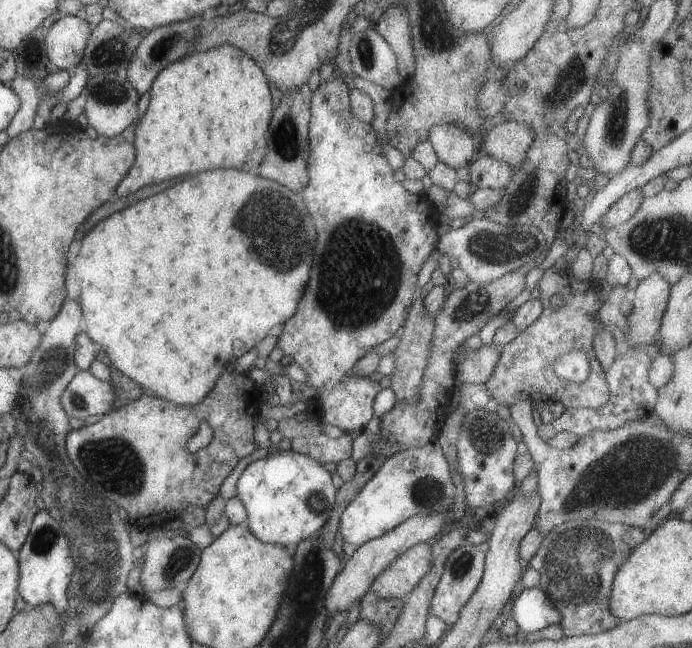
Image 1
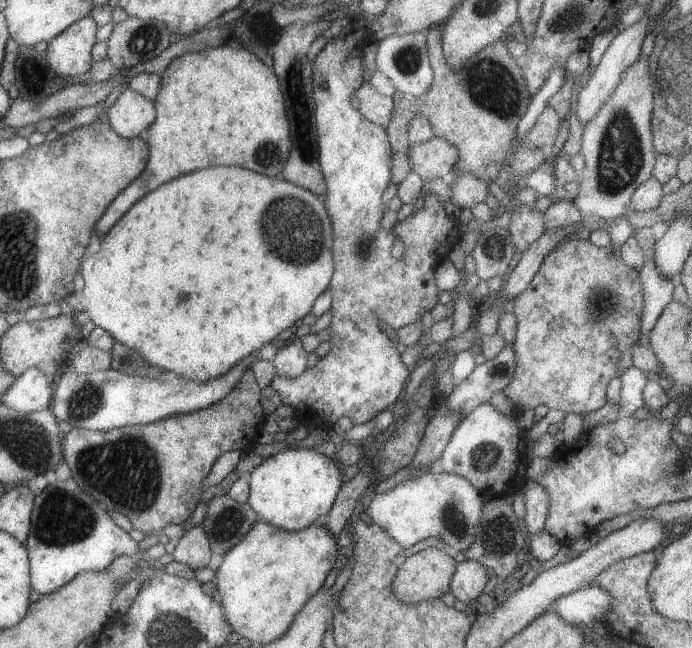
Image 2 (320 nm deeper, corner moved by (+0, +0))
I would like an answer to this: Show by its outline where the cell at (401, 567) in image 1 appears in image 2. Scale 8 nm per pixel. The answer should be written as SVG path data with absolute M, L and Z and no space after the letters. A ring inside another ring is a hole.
M428 547L408 556L397 569L392 582L393 594L405 604L412 605L427 599L439 599L441 594L449 592L450 580L455 572L456 562L453 557L438 547Z

